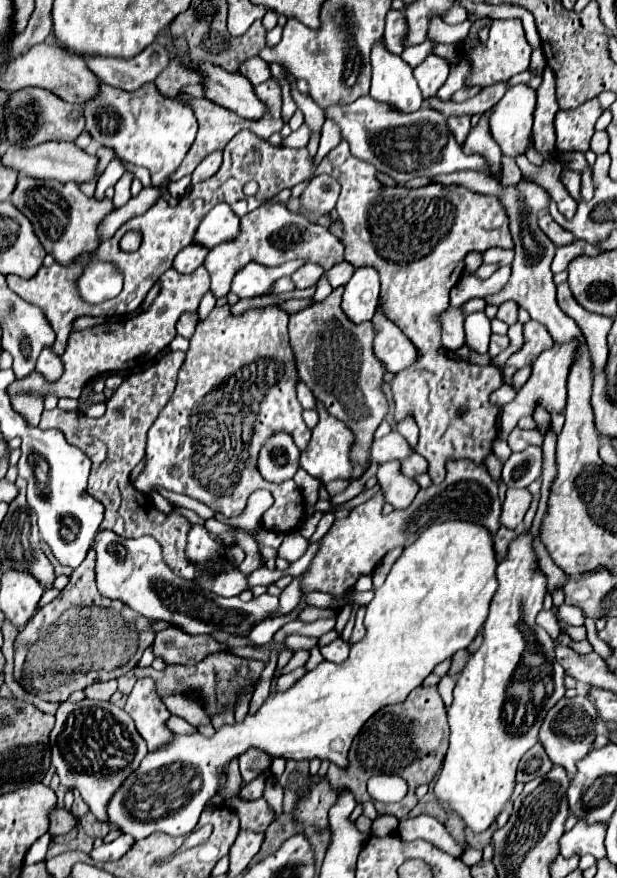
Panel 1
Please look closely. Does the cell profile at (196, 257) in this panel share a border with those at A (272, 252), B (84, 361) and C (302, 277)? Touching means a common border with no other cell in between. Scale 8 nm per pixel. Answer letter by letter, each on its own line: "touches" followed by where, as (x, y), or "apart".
A: touches (205, 256)
B: touches (186, 273)
C: apart

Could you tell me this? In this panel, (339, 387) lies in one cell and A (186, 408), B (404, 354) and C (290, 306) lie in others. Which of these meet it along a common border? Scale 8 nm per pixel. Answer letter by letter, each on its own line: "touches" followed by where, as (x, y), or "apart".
A: touches (292, 348)
B: touches (373, 347)
C: touches (301, 309)

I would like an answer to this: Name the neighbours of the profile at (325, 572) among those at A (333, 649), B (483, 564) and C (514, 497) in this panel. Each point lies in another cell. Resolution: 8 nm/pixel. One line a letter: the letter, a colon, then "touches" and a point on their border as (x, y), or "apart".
A: apart
B: touches (450, 520)
C: touches (500, 513)

